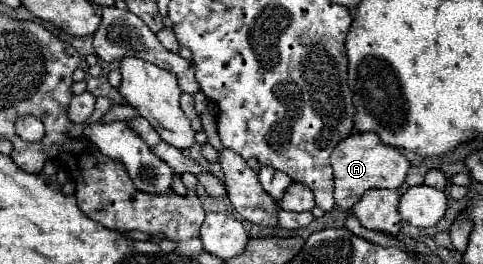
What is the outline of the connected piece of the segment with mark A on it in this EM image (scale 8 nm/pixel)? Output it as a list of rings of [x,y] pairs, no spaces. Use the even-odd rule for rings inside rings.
[[[355,132],[347,136],[331,152],[333,182],[335,182],[335,206],[341,210],[353,208],[353,204],[369,188],[399,188],[411,168],[411,162],[395,146],[383,144],[373,132]]]

